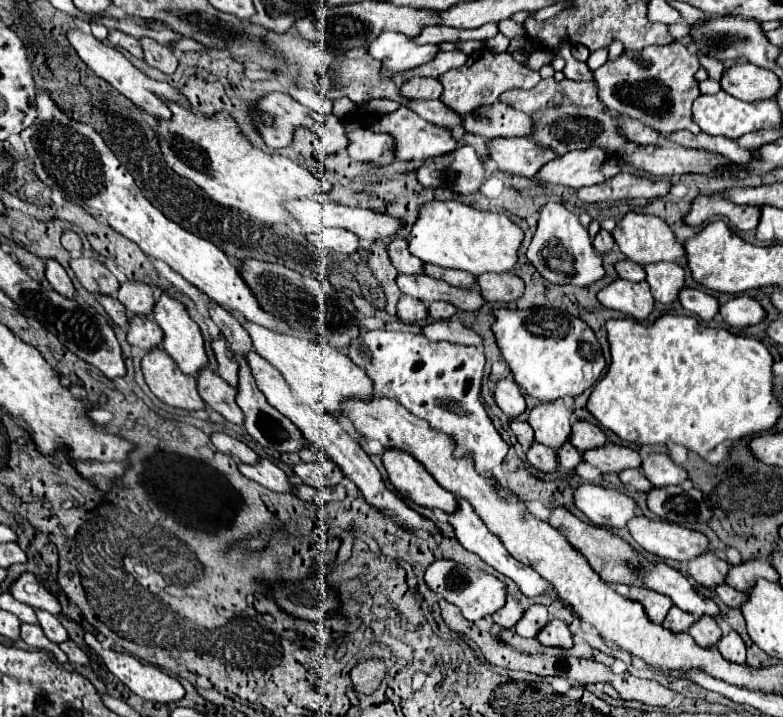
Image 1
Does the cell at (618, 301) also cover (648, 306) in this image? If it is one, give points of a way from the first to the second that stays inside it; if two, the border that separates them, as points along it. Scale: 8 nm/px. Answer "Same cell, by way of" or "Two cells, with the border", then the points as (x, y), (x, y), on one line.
Same cell, by way of (632, 309)

